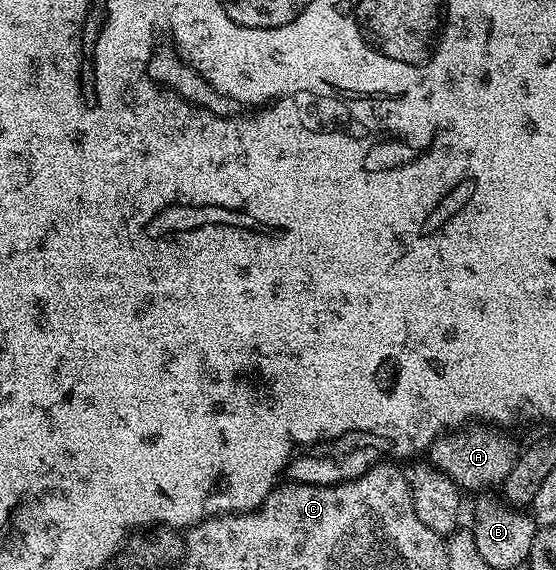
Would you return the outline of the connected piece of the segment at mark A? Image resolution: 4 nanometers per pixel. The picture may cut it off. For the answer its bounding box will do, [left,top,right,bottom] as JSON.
[428,426,520,493]

